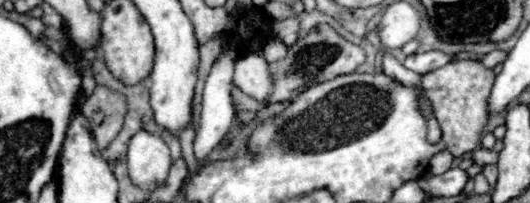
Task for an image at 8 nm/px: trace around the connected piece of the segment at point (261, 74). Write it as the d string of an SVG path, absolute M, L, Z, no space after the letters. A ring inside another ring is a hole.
M261 50L237 58L233 82L241 92L259 102L265 102L273 94L273 78Z

